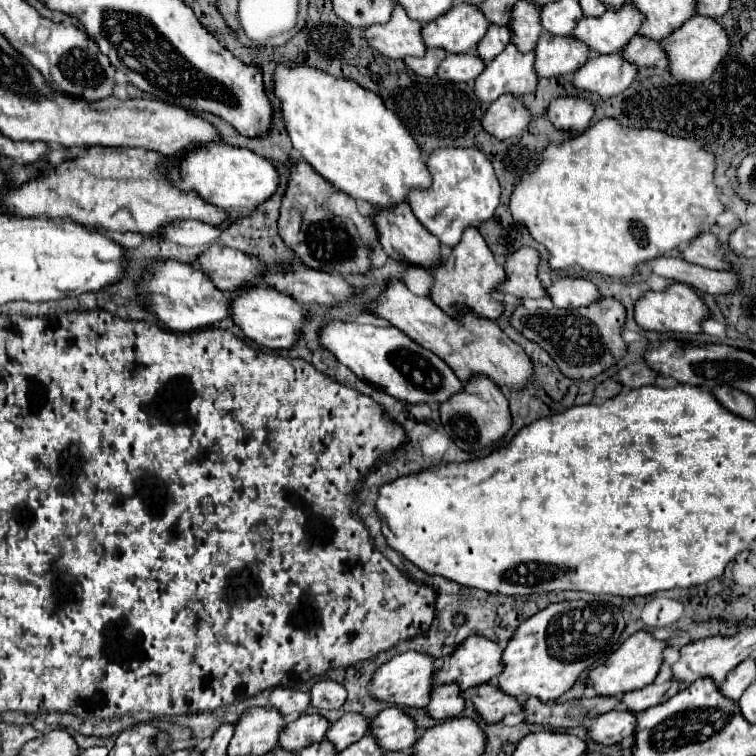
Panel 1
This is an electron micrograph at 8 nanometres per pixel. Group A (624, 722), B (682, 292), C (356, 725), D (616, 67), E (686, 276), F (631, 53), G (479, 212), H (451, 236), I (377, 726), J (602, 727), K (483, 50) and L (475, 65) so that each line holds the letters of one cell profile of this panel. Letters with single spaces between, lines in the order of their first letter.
A J
B
C
D
E
F
G H
I
K
L

